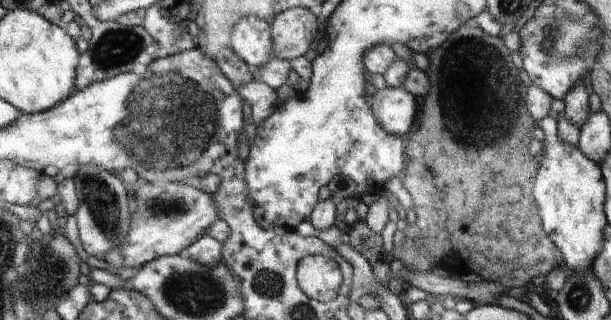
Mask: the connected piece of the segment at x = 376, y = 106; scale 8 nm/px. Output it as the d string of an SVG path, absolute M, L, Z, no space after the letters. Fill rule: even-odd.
M386 86L369 96L371 111L381 126L393 135L405 135L415 121L415 97L404 88Z

